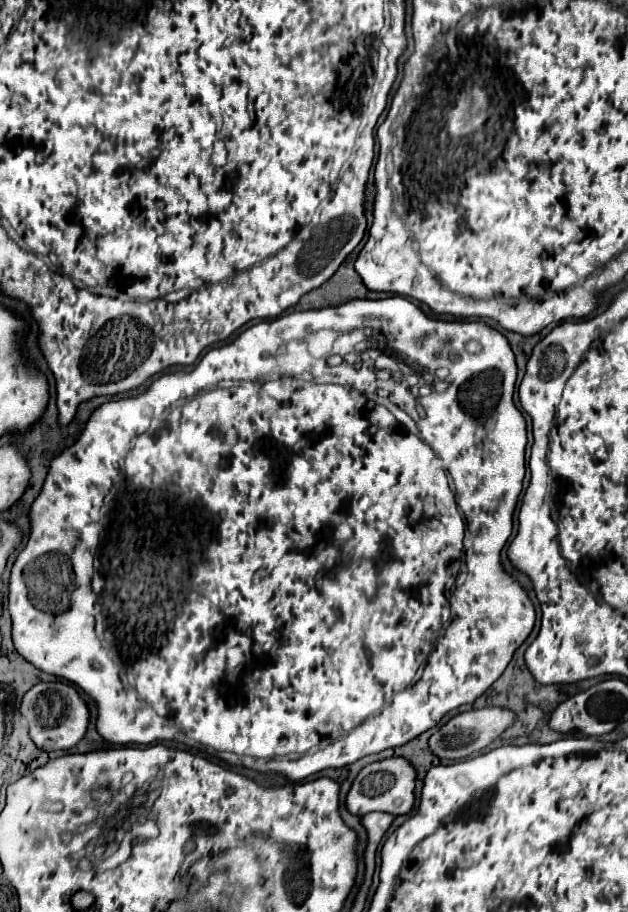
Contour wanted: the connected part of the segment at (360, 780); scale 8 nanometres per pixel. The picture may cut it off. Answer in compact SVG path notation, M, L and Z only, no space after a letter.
M390 757L384 761L370 763L352 781L352 787L346 795L346 809L358 817L372 811L404 815L414 807L414 777L416 777L414 767L402 757Z

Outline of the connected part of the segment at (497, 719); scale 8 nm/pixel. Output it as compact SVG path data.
M484 707L484 709L474 709L466 713L454 715L446 725L436 729L430 739L428 739L428 749L440 757L442 761L458 761L464 759L480 749L484 749L488 743L492 743L508 725L512 725L514 713L508 709L500 707Z

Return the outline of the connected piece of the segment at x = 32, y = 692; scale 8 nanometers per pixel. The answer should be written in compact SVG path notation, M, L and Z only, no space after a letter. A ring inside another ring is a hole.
M62 681L54 683L38 683L30 687L20 703L20 715L28 721L28 733L36 747L44 751L60 751L74 747L88 729L88 707L78 691Z

